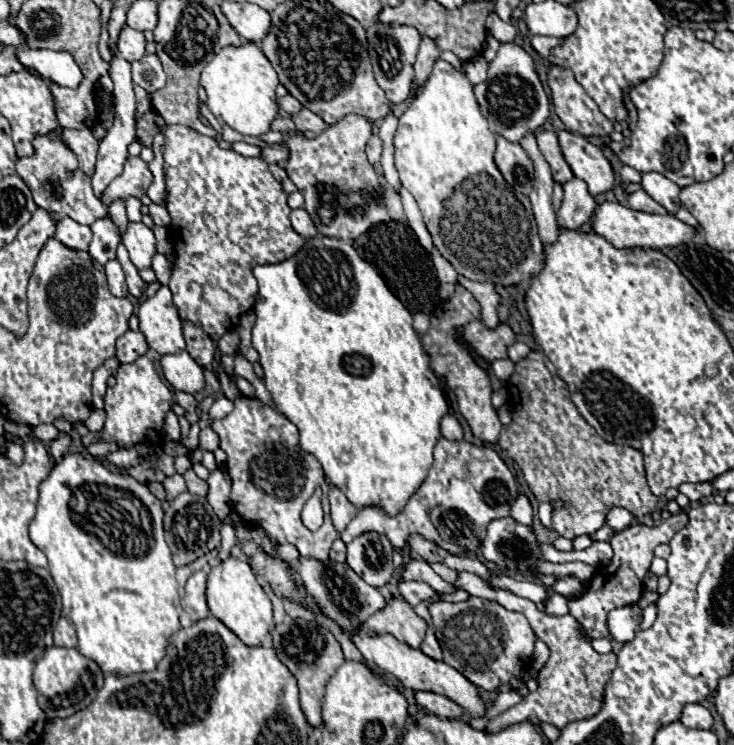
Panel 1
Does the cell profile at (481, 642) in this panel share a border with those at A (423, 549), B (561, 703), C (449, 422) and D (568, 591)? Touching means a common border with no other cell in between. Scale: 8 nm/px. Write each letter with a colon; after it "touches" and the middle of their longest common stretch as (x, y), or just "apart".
A: apart
B: touches (509, 610)
C: apart
D: apart

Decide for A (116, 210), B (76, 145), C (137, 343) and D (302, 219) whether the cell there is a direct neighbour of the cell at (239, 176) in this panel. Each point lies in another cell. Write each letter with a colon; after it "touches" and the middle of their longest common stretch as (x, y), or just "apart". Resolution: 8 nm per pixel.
A: apart
B: apart
C: apart
D: touches (293, 227)

